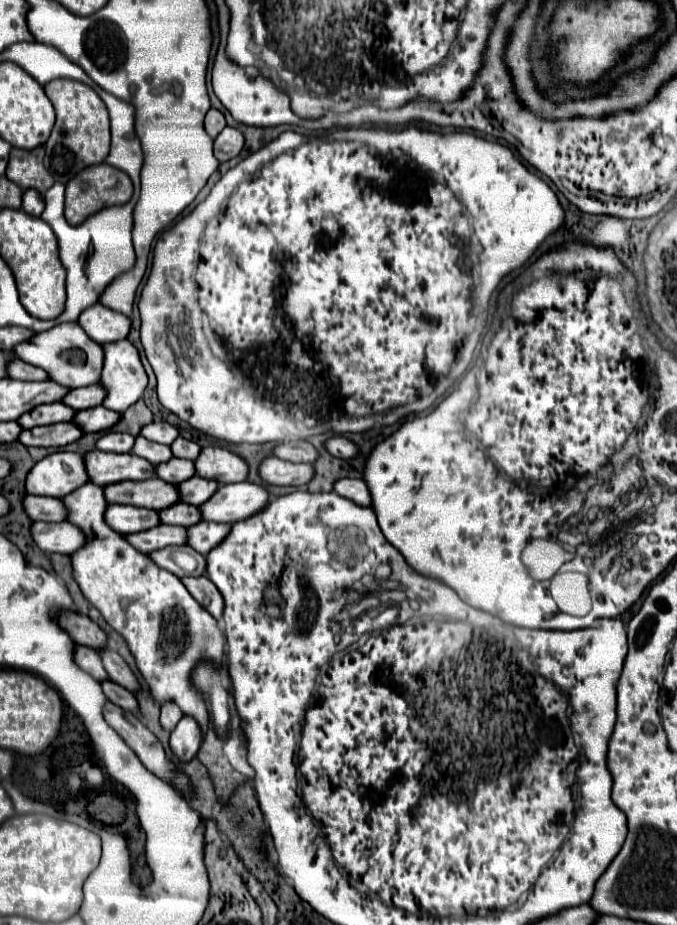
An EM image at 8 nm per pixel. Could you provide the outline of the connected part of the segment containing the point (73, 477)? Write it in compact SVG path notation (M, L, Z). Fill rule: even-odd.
M55 452L33 466L27 476L27 494L63 498L89 482L85 456L79 452Z

